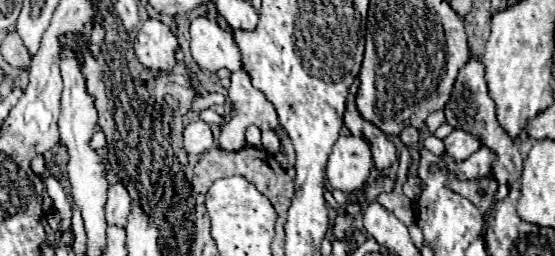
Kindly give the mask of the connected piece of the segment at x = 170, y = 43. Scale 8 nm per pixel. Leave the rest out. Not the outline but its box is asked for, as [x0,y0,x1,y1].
[134,17,178,71]

